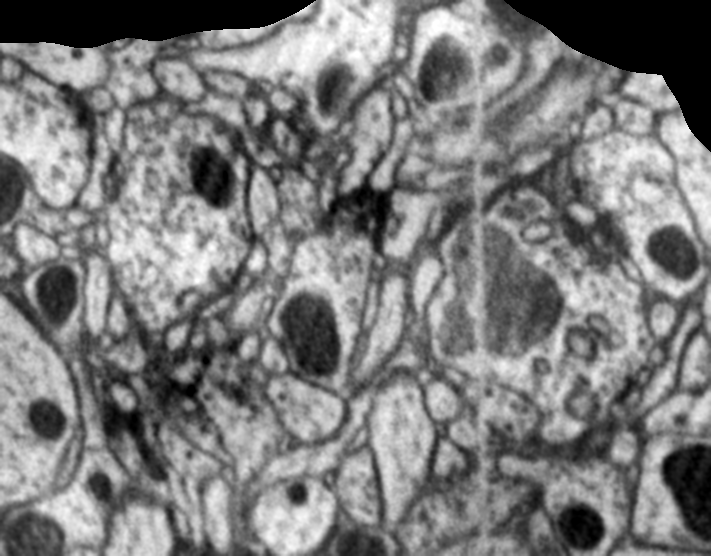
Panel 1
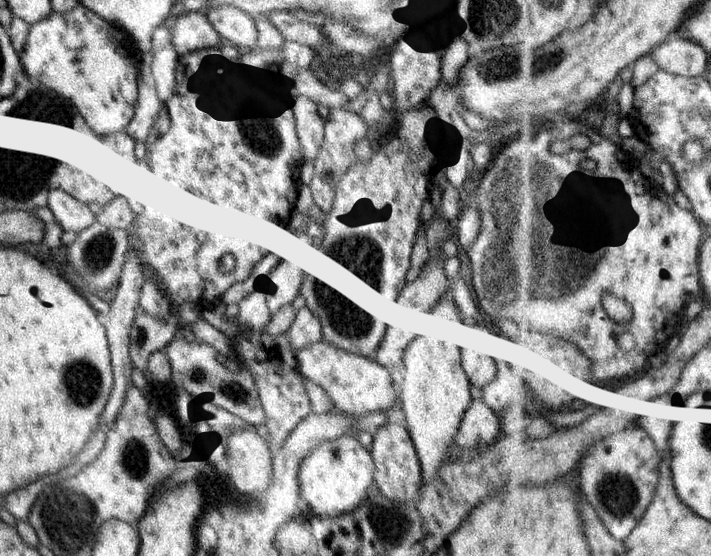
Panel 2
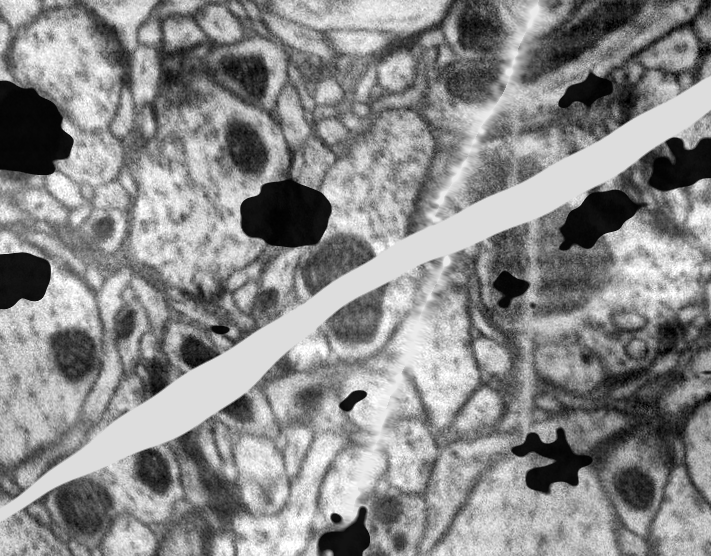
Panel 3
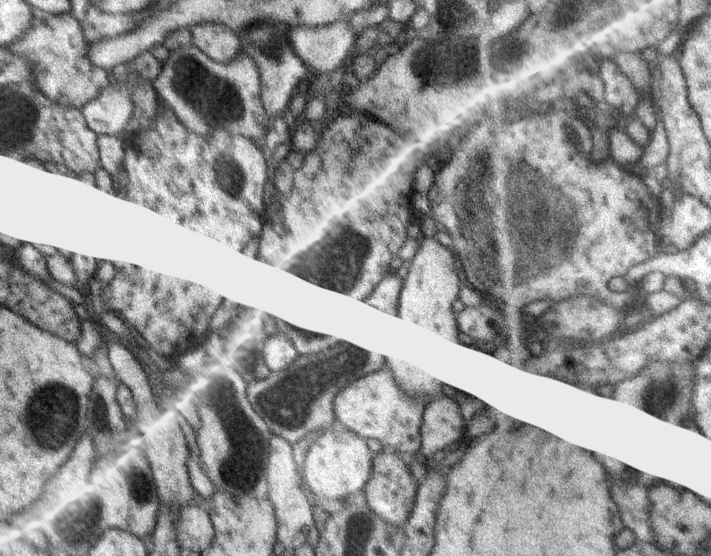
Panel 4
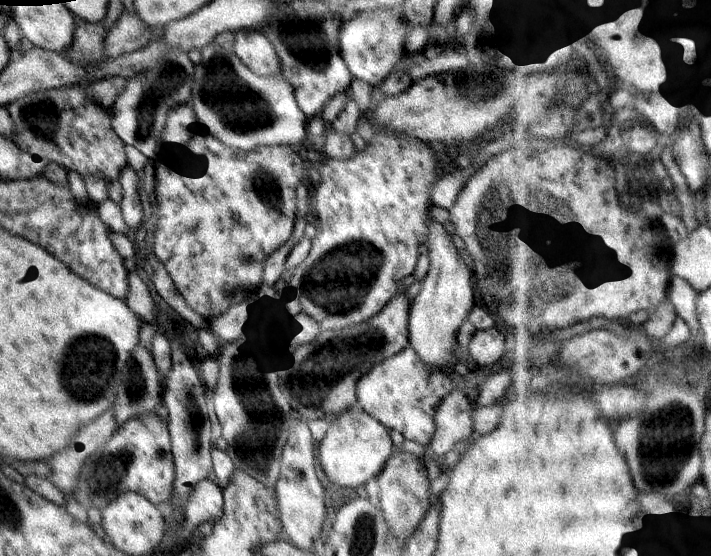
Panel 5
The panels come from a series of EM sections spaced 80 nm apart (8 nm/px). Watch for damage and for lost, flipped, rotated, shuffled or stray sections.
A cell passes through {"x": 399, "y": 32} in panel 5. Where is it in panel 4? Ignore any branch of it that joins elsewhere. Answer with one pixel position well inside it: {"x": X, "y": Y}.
{"x": 326, "y": 48}

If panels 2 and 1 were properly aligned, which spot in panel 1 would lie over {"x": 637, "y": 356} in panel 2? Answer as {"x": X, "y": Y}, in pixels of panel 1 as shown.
{"x": 596, "y": 404}

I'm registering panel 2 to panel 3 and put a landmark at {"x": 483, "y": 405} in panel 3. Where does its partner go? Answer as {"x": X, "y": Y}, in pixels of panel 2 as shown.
{"x": 473, "y": 421}

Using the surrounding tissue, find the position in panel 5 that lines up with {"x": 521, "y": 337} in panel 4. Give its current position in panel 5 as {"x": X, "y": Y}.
{"x": 527, "y": 371}

